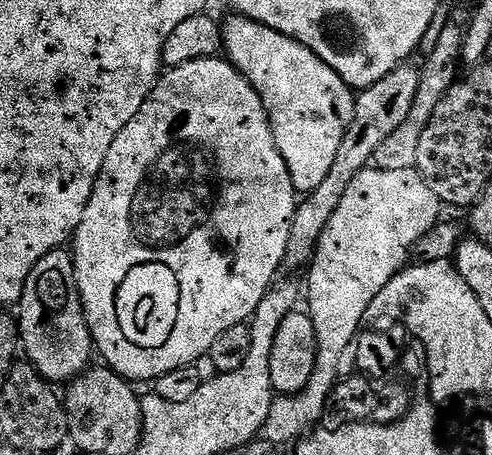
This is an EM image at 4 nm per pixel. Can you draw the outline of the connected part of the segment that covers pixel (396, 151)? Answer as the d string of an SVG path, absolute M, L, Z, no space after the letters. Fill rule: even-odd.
M446 24L442 29L439 27L438 41L434 44L434 49L426 56L426 61L420 64L418 77L420 78L420 86L416 86L416 102L412 102L412 110L408 110L408 116L404 118L404 122L400 122L400 126L396 126L396 130L392 130L392 134L388 134L388 138L384 138L384 142L380 142L380 146L376 149L372 164L373 167L380 170L408 170L416 165L416 149L420 146L420 134L424 134L424 126L428 126L428 118L432 118L436 106L440 106L440 98L444 98L444 94L454 81L459 79L460 57L462 54L462 33L461 27L457 28L454 24Z

